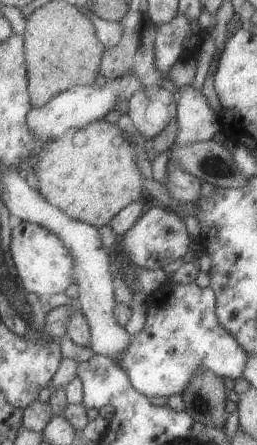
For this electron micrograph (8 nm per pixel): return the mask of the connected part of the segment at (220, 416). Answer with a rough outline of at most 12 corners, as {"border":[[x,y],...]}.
{"border":[[199,366],[180,396],[193,421],[222,429],[222,379]]}

